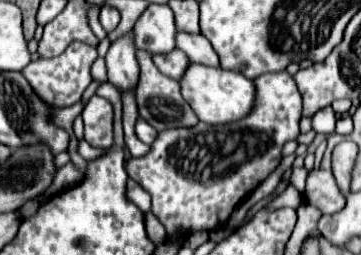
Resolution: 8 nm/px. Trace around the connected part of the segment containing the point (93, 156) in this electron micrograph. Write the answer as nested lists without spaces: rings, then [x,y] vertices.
[[[80,140],[80,142],[78,142],[78,154],[80,154],[80,156],[86,160],[86,162],[98,160],[98,158],[102,158],[106,152],[108,152],[108,150],[98,150],[98,148],[88,146],[84,140]]]

